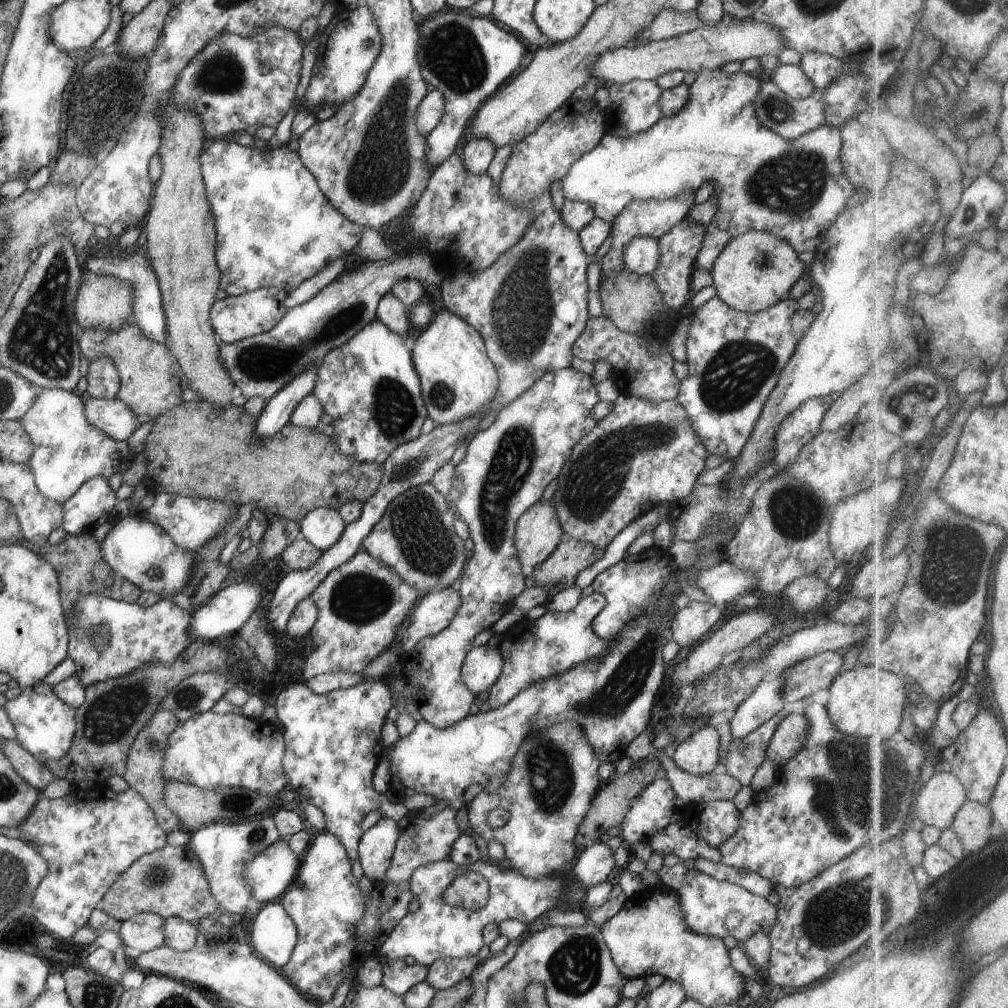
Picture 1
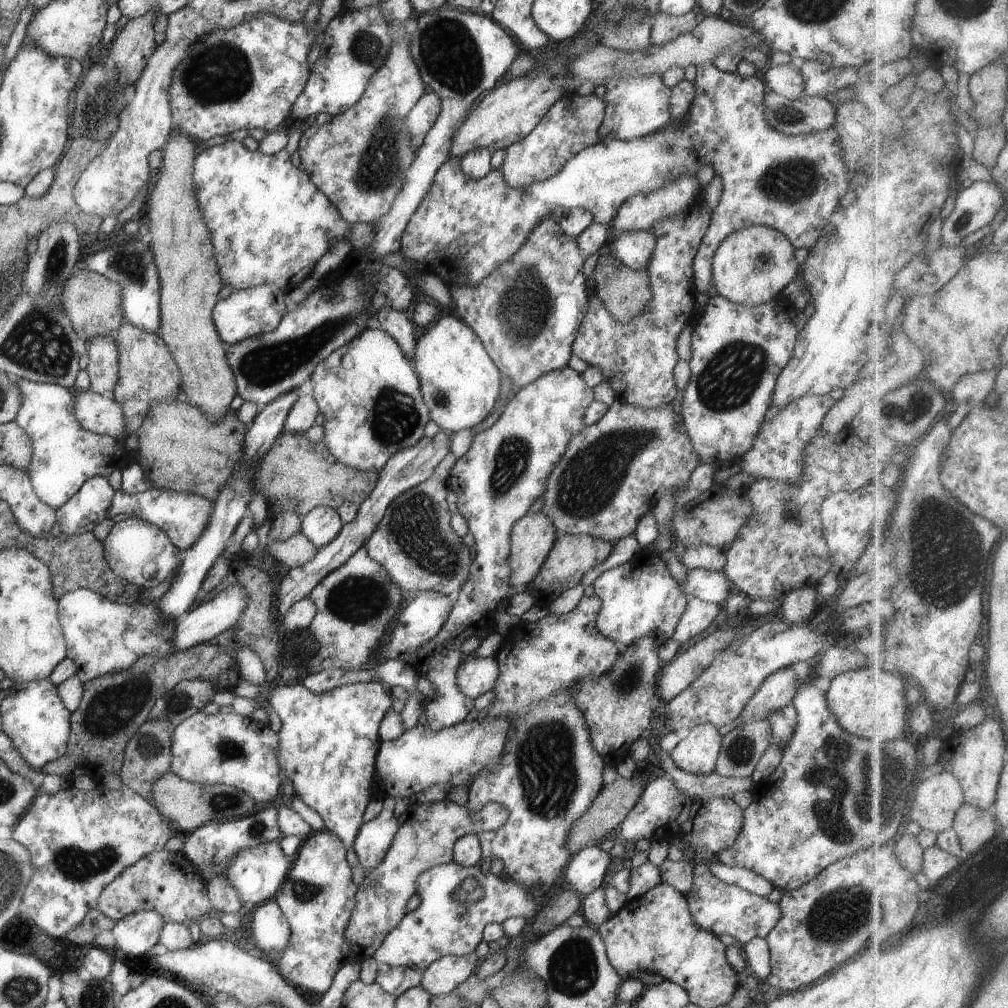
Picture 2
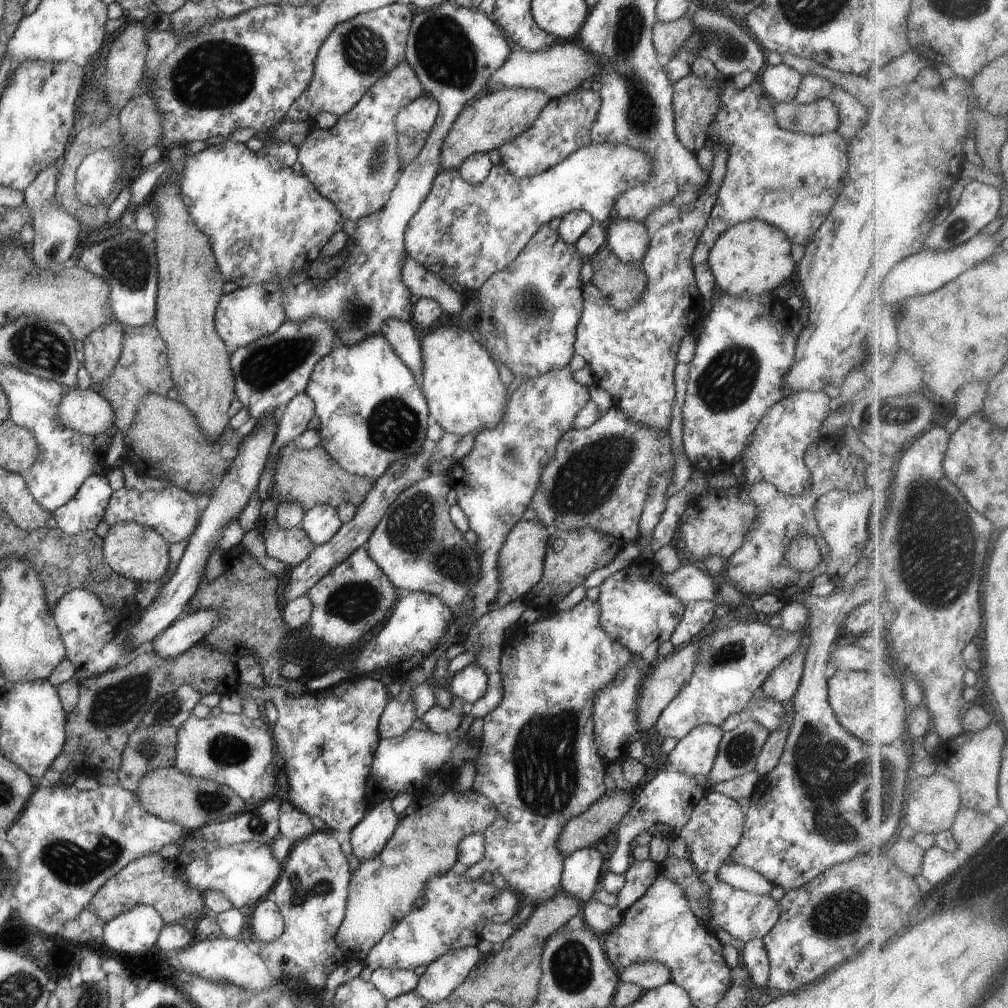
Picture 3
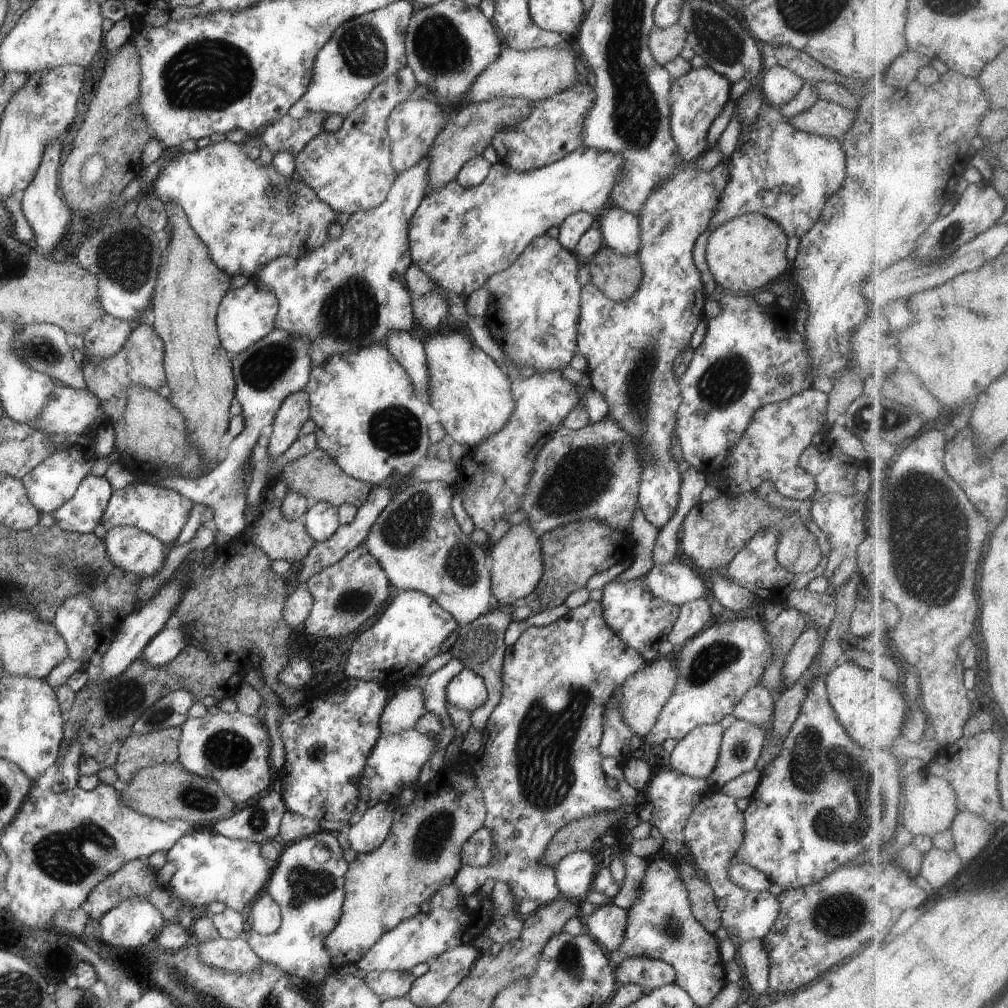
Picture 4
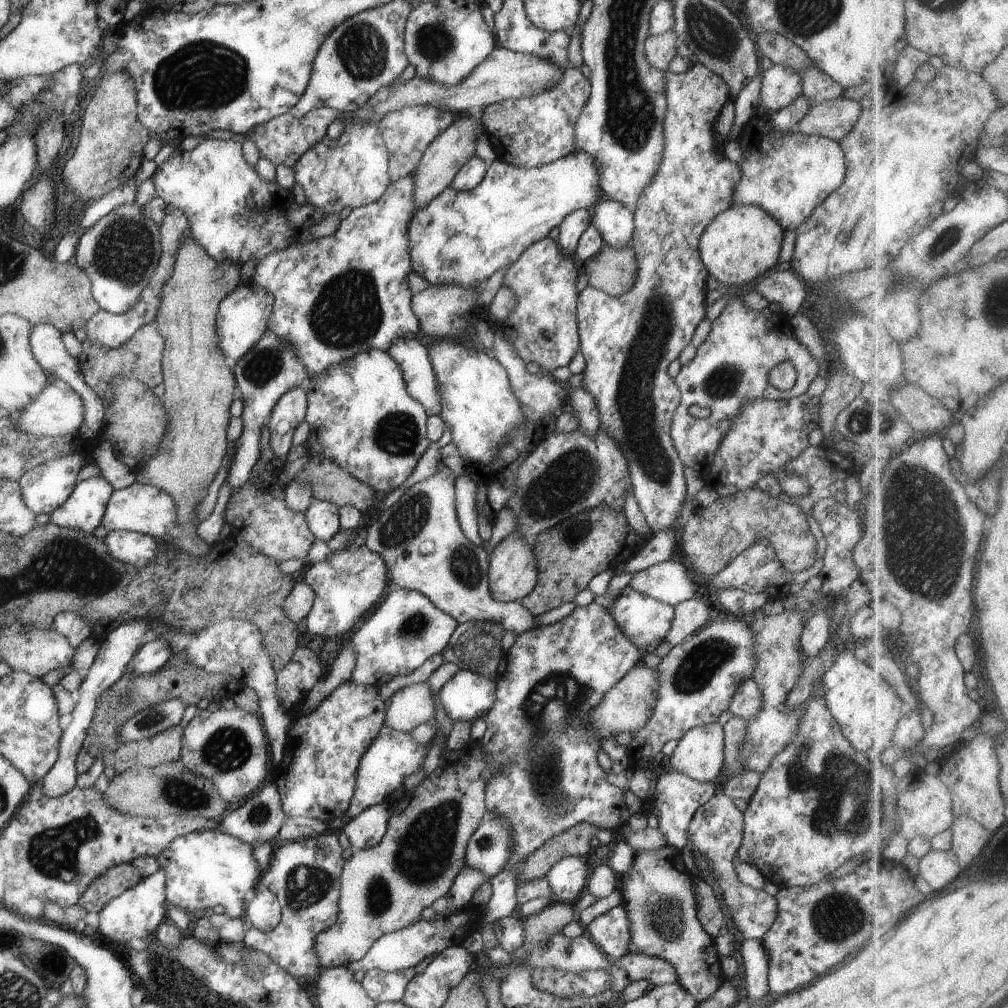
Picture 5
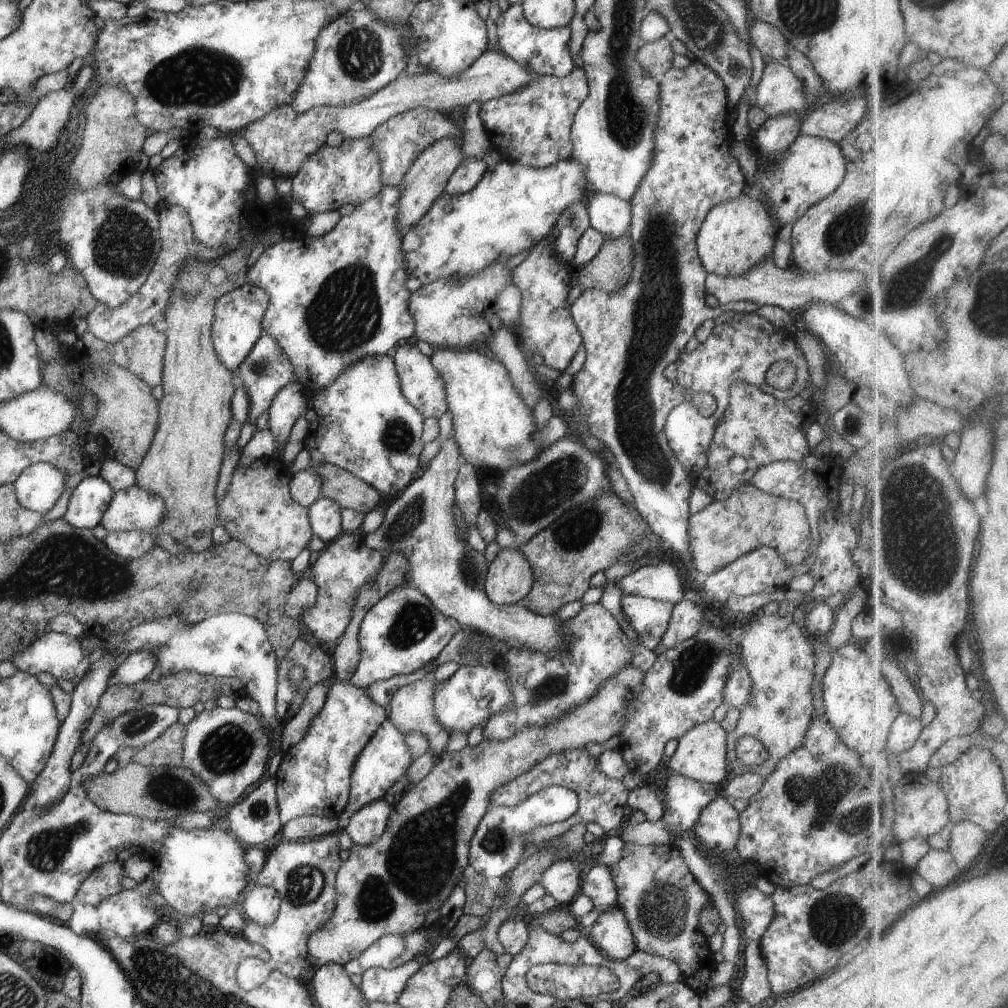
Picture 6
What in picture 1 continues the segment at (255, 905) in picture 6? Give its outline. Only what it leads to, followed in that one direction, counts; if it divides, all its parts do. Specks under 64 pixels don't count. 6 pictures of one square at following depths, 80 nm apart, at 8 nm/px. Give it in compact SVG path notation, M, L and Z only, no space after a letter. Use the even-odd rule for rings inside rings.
M278 900L267 903L258 912L250 938L252 951L280 972L296 948L299 932Z

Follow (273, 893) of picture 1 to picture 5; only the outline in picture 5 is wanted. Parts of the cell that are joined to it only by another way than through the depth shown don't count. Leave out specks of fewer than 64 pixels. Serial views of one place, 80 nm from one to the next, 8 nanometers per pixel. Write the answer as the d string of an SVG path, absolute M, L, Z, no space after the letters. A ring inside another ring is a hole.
M220 829L195 831L177 837L162 853L159 866L166 876L165 898L169 905L188 912L223 906L230 918L242 918L250 895L260 880L260 866L252 856L253 844L246 844Z

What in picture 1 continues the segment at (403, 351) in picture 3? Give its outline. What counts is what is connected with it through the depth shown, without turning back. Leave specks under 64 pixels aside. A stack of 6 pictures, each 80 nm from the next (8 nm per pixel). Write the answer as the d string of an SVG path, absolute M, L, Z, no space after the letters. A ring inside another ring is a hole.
M386 293L379 300L376 316L391 331L409 338L408 330L410 330L410 321L408 306L397 296L394 296L392 293Z

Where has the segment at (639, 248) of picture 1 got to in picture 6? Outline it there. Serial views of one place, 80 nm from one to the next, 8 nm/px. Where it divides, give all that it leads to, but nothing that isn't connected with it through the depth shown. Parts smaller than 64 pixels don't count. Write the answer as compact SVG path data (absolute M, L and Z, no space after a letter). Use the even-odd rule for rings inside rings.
M594 192L586 198L589 224L605 238L620 238L628 233L631 204L618 196Z

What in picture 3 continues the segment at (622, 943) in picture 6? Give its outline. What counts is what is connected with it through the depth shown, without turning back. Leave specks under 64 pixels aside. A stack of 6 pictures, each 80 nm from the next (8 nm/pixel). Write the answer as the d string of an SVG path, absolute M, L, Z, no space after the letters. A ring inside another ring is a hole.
M594 894L590 900L582 903L581 917L585 920L588 928L598 936L611 931L622 920L623 913L618 907L609 907Z

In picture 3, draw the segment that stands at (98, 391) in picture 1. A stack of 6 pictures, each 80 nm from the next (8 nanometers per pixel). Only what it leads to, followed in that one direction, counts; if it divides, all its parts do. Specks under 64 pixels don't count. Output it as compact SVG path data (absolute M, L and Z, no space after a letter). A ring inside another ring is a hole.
M112 321L112 324L97 328L83 340L85 367L92 382L109 380L121 355L122 339L122 324Z

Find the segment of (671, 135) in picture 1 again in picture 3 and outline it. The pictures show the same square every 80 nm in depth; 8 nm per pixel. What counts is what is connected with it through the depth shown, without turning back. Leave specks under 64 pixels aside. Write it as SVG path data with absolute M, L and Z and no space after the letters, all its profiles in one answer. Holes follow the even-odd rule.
M696 55L691 72L699 77L712 80L721 89L718 110L709 124L707 138L713 142L712 150L716 156L723 147L727 149L726 174L719 186L718 196L711 210L706 228L700 235L691 261L695 272L697 289L702 298L711 300L714 294L715 280L708 264L709 252L720 234L738 223L758 219L779 228L794 245L807 246L820 225L826 220L833 204L837 201L846 184L849 167L847 142L836 131L821 135L807 135L797 131L787 131L777 125L772 98L764 87L754 79L748 86L738 90L733 79L723 75L714 63L705 56ZM590 143L580 147L560 164L535 177L517 179L502 164L494 164L488 176L478 184L465 181L456 169L441 170L432 183L428 196L405 230L404 246L407 256L422 264L426 270L440 276L461 294L475 293L485 279L506 268L517 253L528 244L532 235L552 218L562 218L572 211L586 211L595 223L603 226L614 217L616 199L626 189L651 176L651 164L646 153L624 143Z

